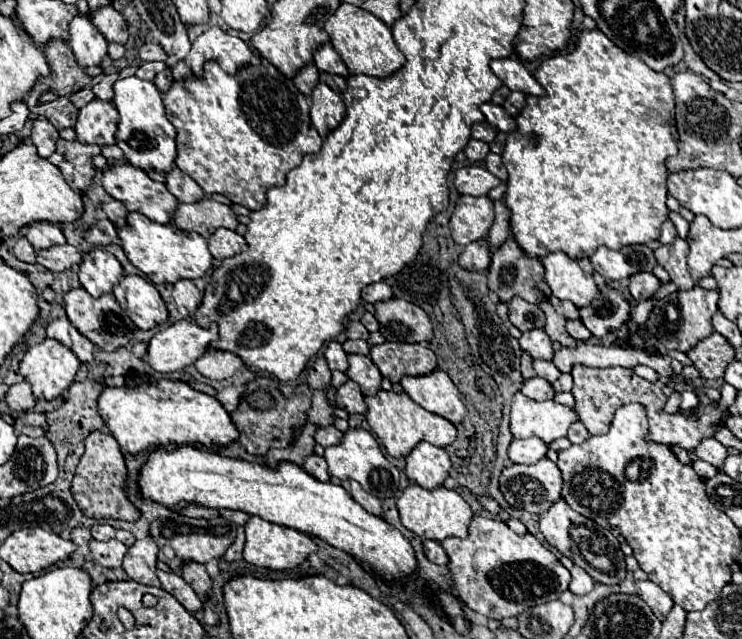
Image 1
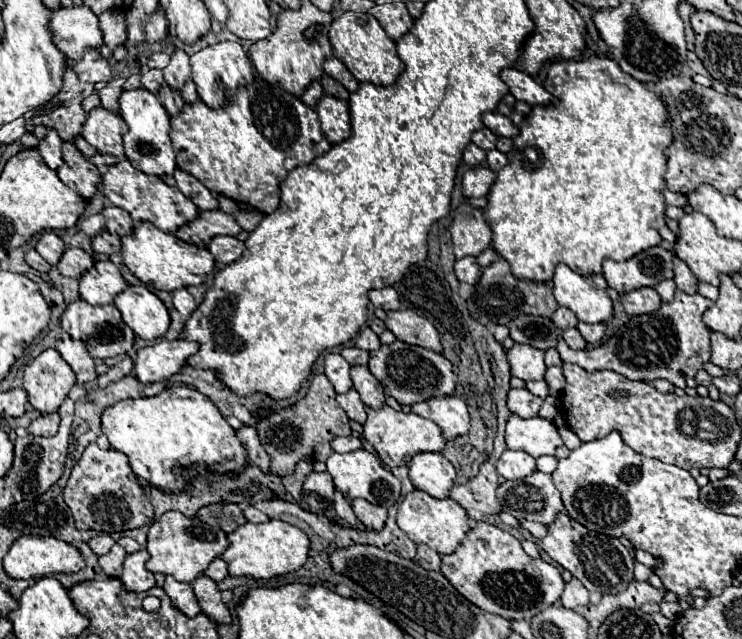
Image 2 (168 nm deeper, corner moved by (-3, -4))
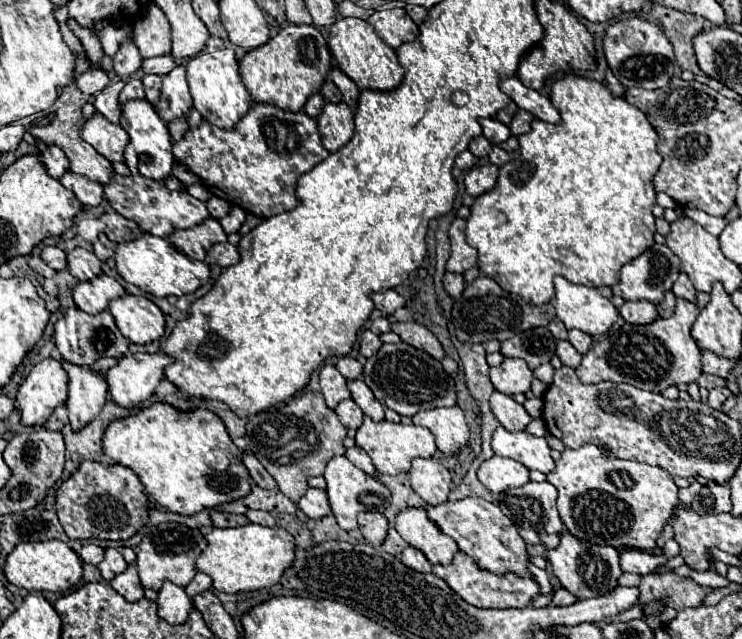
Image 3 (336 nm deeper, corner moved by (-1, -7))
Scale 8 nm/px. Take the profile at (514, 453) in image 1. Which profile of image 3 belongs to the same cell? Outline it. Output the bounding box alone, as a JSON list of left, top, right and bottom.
[478,455,530,493]

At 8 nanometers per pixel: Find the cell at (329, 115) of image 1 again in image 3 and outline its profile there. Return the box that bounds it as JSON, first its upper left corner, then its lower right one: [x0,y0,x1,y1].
[318,103,354,153]

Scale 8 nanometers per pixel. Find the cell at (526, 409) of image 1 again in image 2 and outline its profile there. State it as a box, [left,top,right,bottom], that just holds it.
[506,416,562,458]

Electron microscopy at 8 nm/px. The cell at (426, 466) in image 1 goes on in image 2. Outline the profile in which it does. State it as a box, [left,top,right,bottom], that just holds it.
[408,452,456,498]

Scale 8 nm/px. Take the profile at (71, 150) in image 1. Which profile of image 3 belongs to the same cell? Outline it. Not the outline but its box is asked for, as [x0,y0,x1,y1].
[60,171,104,207]

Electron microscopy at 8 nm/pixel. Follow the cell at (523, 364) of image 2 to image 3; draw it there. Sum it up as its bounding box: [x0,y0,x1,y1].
[490,359,534,395]

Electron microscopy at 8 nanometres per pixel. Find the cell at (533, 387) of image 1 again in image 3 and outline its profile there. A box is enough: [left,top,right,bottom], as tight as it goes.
[490,391,532,431]

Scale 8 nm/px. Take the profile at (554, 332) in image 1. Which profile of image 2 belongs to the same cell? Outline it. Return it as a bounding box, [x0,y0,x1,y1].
[558,290,712,388]

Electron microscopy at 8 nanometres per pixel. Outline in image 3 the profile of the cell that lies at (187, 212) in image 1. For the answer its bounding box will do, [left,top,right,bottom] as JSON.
[170,219,226,261]

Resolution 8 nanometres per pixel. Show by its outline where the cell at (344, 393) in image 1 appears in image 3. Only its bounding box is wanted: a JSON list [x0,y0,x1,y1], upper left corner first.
[334,399,364,429]

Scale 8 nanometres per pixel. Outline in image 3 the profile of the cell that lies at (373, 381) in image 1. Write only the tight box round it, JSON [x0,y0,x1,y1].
[348,379,384,421]

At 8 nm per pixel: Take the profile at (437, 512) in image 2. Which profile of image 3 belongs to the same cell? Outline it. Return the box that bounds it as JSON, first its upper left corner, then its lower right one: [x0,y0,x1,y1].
[396,509,458,565]

